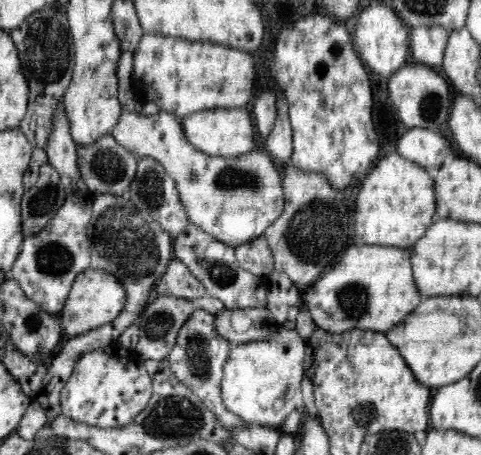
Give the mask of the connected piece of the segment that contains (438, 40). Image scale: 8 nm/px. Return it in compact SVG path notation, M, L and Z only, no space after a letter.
M416 26L410 33L410 57L424 66L442 66L449 31L441 26Z

